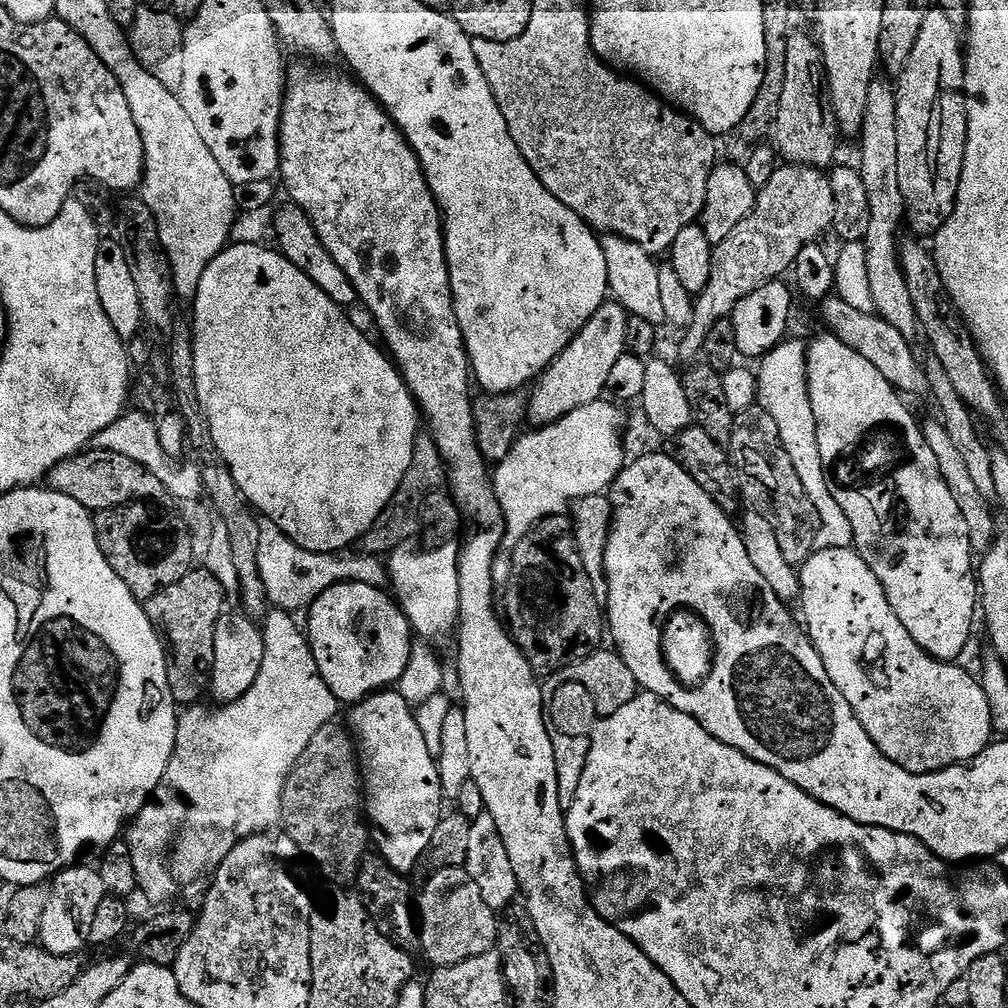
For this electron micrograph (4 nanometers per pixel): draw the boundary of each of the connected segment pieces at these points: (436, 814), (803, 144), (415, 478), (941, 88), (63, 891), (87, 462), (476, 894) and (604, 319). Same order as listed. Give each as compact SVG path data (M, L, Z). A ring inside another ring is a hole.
M381 690L372 693L371 696L361 700L359 704L351 705L352 712L346 719L347 727L352 733L353 740L356 741L356 754L360 761L360 771L364 781L364 806L368 823L370 825L370 840L374 845L375 851L383 860L390 865L395 872L402 872L405 874L412 874L416 868L416 863L419 865L424 859L424 852L430 846L430 838L434 838L434 830L438 830L438 822L442 819L442 811L440 807L446 803L446 797L442 786L440 785L440 766L437 757L434 755L434 748L428 745L428 740L424 737L424 728L416 721L413 705L406 702L406 698L402 698L402 694L398 690Z
M789 35L786 42L786 82L774 129L774 147L785 165L828 170L836 159L838 129L832 102L828 99L824 56L819 43L808 36Z
M417 435L416 445L414 446L414 458L410 462L410 470L406 470L406 474L402 478L402 482L398 486L398 490L394 494L394 498L390 498L390 502L386 506L386 510L382 510L382 514L378 514L378 518L374 522L374 526L370 526L370 530L366 535L360 537L358 548L365 556L387 557L398 548L405 547L409 543L408 539L412 535L421 531L420 527L420 507L426 498L426 494L433 490L440 490L446 484L446 465L444 459L440 457L440 451L431 435Z
M938 6L929 8L922 18L918 40L904 69L898 73L900 84L895 85L898 106L898 186L902 186L902 198L906 209L907 227L912 227L917 237L935 237L936 231L954 214L958 186L962 178L962 166L966 158L968 137L968 105L964 91L964 58L962 40L956 34L957 25L946 18Z
M77 862L71 868L65 868L57 872L50 884L50 898L46 898L46 910L42 914L42 926L40 927L39 947L45 948L50 954L62 954L74 956L83 953L83 948L89 947L90 925L94 923L94 914L102 903L102 898L109 895L106 890L106 882L102 882L102 874L99 867L87 868L84 862Z
M83 450L58 462L47 472L46 484L52 491L66 494L66 498L74 498L74 502L93 514L123 504L164 502L170 496L168 487L158 482L158 478L154 478L154 474L146 470L146 466L138 466L138 462L124 457L123 454L95 450Z
M467 867L438 868L431 873L432 877L424 884L424 889L418 892L418 944L424 947L424 956L436 968L447 968L449 964L466 962L466 958L478 958L482 954L493 951L498 940L497 913L486 901L474 878L470 878Z
M605 302L591 318L580 327L576 337L554 358L554 362L549 364L540 373L531 389L532 397L529 395L526 400L526 420L529 425L543 426L546 424L556 424L570 410L578 410L578 406L586 406L590 402L601 399L609 391L608 383L610 374L616 371L618 358L626 354L626 326L628 325L629 314L621 304L615 302Z

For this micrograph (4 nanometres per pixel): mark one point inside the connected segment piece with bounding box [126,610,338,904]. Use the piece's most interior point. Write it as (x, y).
(224, 784)

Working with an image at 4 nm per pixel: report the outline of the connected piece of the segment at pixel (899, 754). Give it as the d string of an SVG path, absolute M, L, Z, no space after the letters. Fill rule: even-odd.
M843 548L842 550L815 551L809 560L799 565L798 571L800 574L798 608L804 611L803 627L822 658L822 666L826 666L826 674L830 674L830 682L834 682L834 686L838 686L838 690L842 690L842 698L846 698L846 702L850 702L850 710L854 710L854 714L858 718L858 722L862 722L866 734L870 734L870 738L878 746L878 750L882 750L882 754L886 754L886 758L890 758L890 762L902 766L902 770L906 770L910 774L921 776L931 772L941 772L955 764L967 764L968 761L978 758L978 754L982 754L982 750L986 750L988 745L993 743L992 707L982 690L979 679L973 673L971 676L966 669L959 668L961 666L959 663L935 660L926 650L922 650L922 646L918 646L918 642L914 642L914 638L910 638L906 626L902 626L902 622L890 606L890 602L886 598L886 590L882 590L882 582L878 582L874 570L870 570L870 566L866 566L866 562L855 550Z

